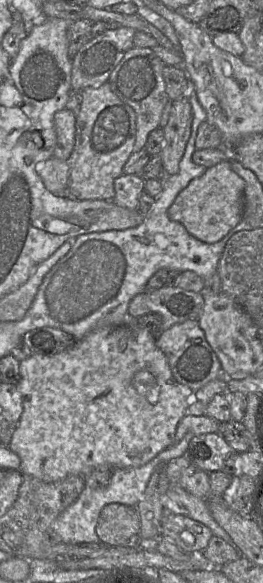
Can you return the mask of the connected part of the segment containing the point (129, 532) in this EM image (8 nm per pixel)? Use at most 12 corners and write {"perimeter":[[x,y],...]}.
{"perimeter":[[106,505],[96,533],[109,546],[134,544],[136,506]]}

